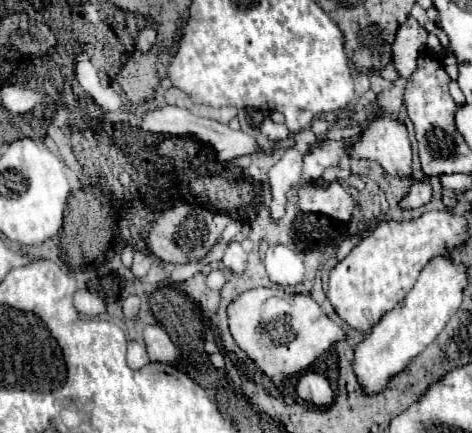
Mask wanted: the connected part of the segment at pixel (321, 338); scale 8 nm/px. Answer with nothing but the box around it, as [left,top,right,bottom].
[227,286,347,376]

